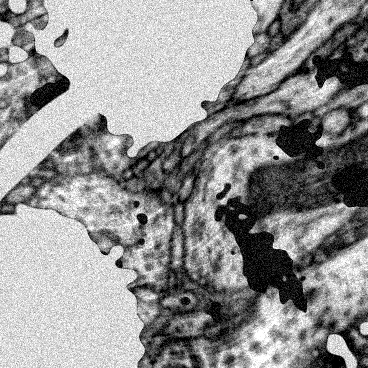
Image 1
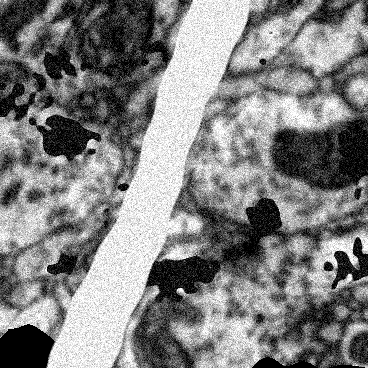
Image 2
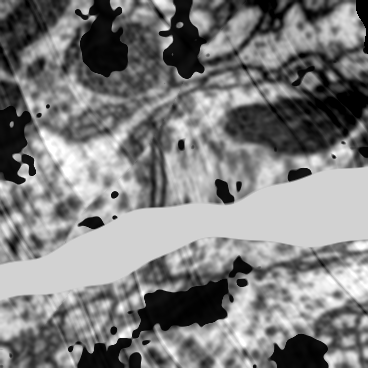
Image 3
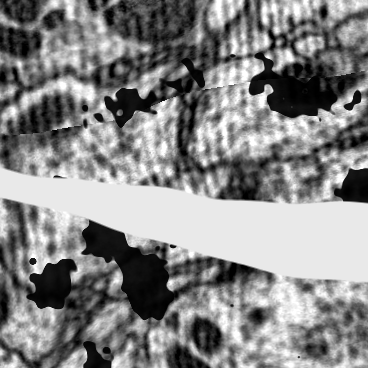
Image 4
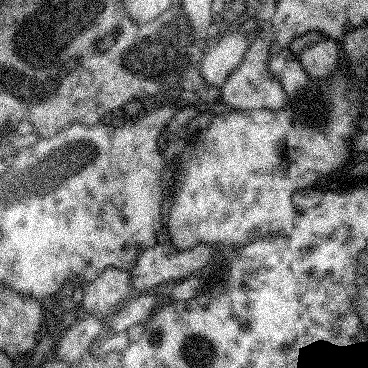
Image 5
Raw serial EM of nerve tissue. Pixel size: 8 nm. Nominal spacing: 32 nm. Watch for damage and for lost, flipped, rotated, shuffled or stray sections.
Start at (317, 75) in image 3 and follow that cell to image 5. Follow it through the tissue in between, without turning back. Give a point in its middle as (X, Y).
(318, 63)

